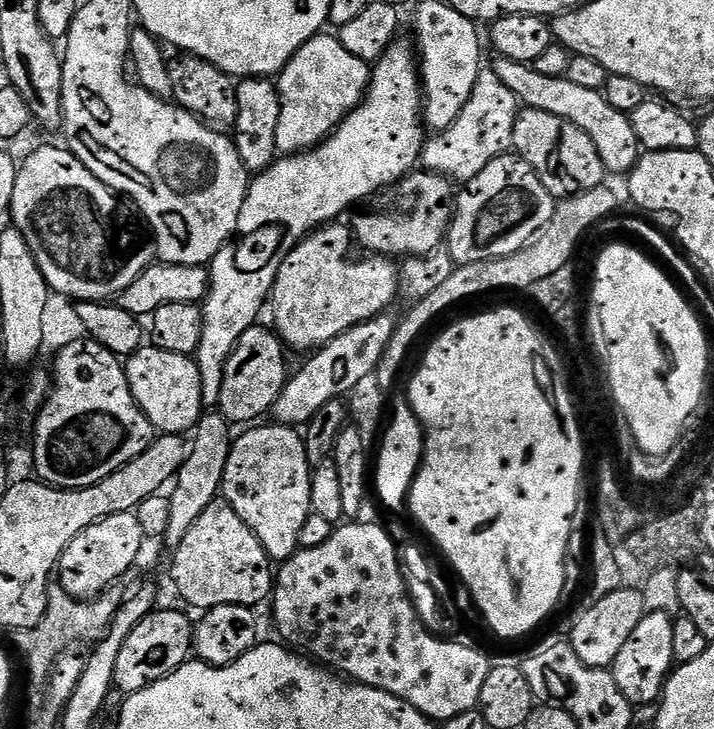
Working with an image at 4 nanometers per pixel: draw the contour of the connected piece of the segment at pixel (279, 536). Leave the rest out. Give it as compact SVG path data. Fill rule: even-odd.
M271 422L265 428L252 426L235 437L226 462L223 499L250 526L274 562L288 560L300 548L306 518L312 515L310 482L313 466L307 460L304 437L295 427Z

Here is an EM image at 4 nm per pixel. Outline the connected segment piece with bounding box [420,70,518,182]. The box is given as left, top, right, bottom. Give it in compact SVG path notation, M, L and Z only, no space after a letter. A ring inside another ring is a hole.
M481 70L470 102L458 114L458 122L445 132L425 139L424 149L420 152L420 164L425 172L436 172L453 182L467 182L476 177L484 167L490 166L494 158L505 155L512 148L514 122L518 111L518 101L494 70Z

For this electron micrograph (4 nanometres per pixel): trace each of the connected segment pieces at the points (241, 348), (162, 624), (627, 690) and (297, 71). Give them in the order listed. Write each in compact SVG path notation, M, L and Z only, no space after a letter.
M254 326L250 330L246 330L246 334L242 334L242 338L238 338L236 348L230 354L230 358L226 362L226 370L222 378L222 394L220 395L219 411L233 425L247 425L249 422L256 422L259 416L264 416L273 411L276 407L276 400L280 396L280 391L284 389L286 381L289 379L289 369L284 369L284 352L285 345L279 336L271 327L260 328Z
M151 612L145 620L138 622L138 626L134 626L130 638L126 638L118 653L118 662L114 666L115 687L119 691L121 688L124 694L131 694L166 678L171 672L177 672L183 664L189 663L193 655L193 631L193 617L183 616L180 612Z
M645 612L642 622L634 626L634 634L622 646L618 658L611 666L618 690L628 699L629 704L654 703L664 694L664 682L674 668L674 626L673 617L667 612Z
M328 35L307 40L278 74L282 114L278 114L277 153L306 152L327 140L368 91L368 63L362 58L354 58L335 35Z

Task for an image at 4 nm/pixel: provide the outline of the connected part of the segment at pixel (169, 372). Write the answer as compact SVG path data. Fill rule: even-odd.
M145 346L127 357L126 371L136 404L144 411L157 433L188 434L195 429L204 403L200 371L193 357L170 354L155 346Z

